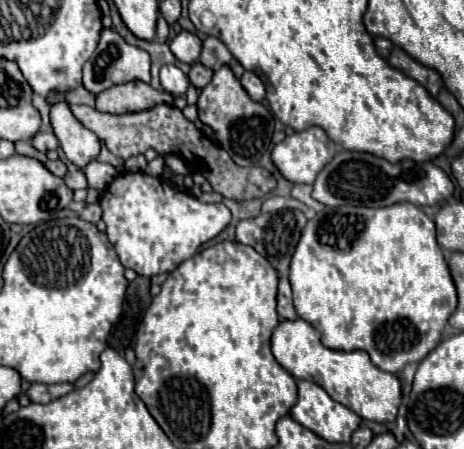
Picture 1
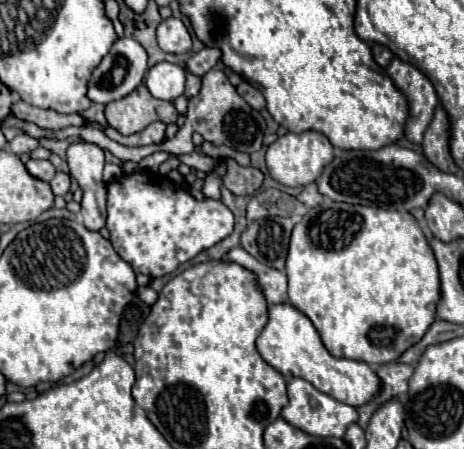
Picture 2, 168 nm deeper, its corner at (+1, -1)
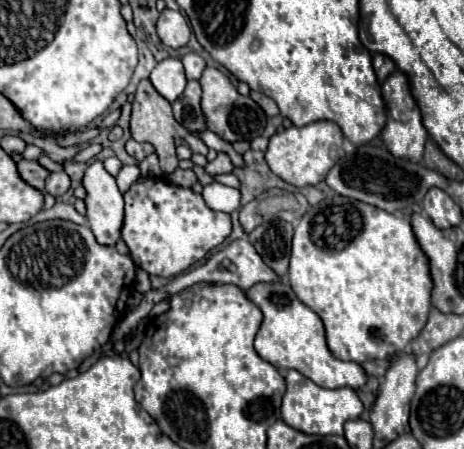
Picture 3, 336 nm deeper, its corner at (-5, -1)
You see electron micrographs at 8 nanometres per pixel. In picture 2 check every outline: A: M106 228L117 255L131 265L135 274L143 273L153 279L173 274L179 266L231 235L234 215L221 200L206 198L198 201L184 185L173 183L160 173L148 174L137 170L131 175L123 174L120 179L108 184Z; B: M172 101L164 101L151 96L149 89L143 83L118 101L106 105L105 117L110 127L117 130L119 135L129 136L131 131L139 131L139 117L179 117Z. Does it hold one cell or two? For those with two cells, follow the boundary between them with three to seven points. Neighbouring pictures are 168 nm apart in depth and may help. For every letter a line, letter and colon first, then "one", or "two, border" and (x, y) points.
A: one
B: one

